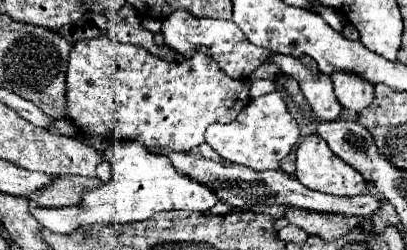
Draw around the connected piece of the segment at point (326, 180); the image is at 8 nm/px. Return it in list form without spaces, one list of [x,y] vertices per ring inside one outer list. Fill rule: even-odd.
[[[316,133],[306,135],[304,141],[296,147],[296,179],[304,187],[320,191],[320,193],[346,195],[346,197],[354,197],[354,195],[366,193],[364,177],[356,169],[352,169],[348,163],[344,163],[340,157],[336,157],[332,153],[332,149],[328,147],[328,143],[322,137],[318,137]]]

